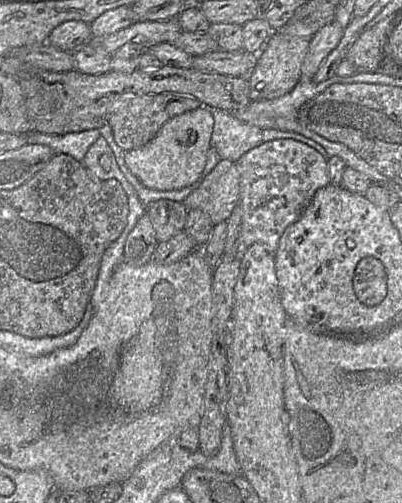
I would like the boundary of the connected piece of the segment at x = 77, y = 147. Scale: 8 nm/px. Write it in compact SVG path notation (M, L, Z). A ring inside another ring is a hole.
M87 130L64 135L30 132L27 136L27 145L45 145L55 154L67 155L76 161L82 161L90 146L99 137L98 130Z

